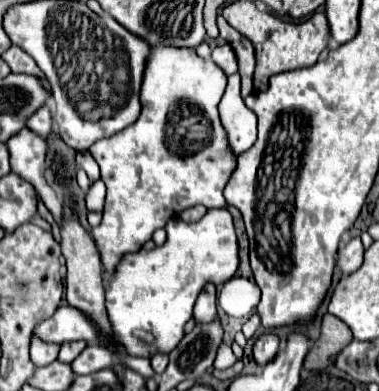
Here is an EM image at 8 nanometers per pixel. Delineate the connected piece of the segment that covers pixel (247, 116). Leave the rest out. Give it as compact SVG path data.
M239 74L227 78L225 94L219 102L221 124L227 132L229 150L239 156L257 140L257 116L243 104L239 94Z

